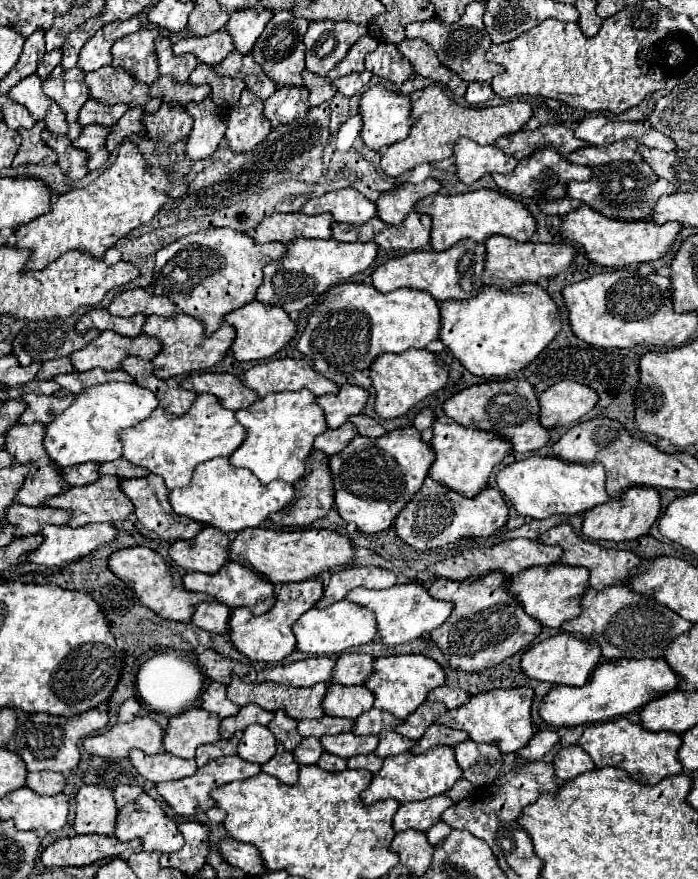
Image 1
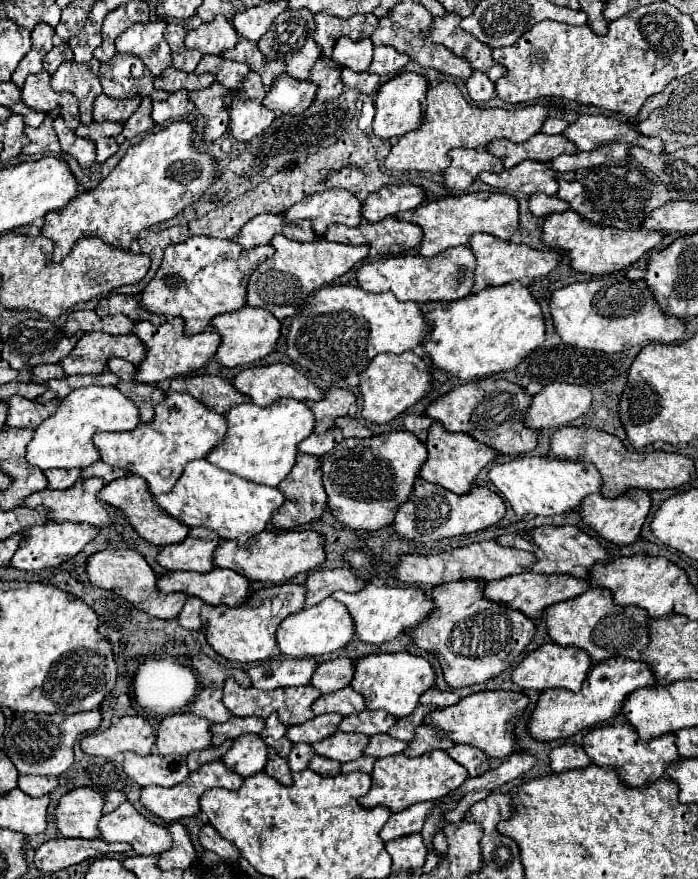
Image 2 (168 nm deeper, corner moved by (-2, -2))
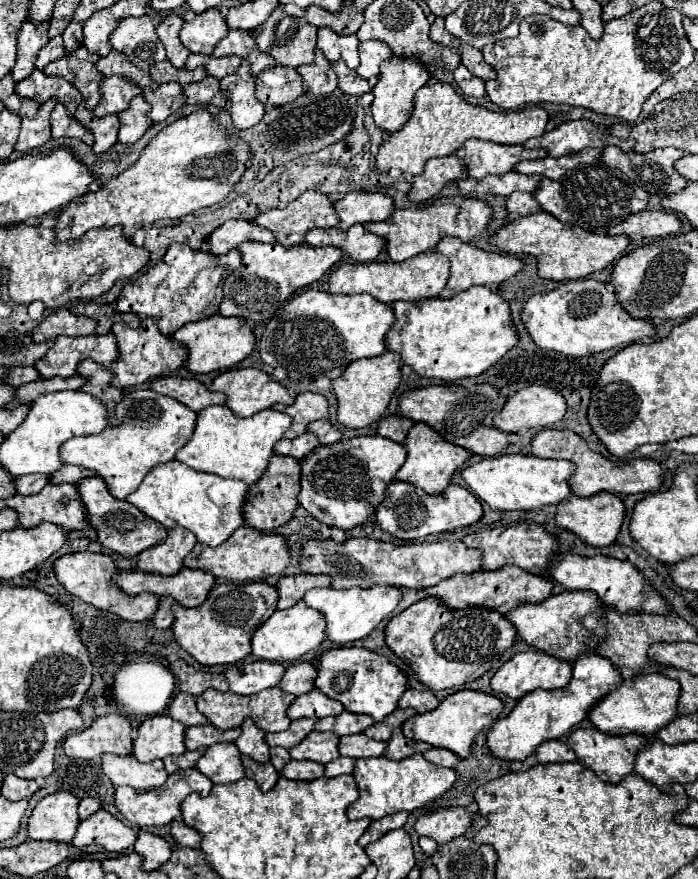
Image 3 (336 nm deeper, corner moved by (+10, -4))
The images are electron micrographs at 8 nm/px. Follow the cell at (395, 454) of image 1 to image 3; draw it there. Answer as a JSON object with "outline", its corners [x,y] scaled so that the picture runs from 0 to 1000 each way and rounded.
{"outline":[[[544,494],[513,496],[470,507],[458,507],[456,514],[447,514],[441,521],[436,521],[436,526],[430,526],[433,557],[427,562],[427,571],[456,594],[467,598],[490,603],[519,598],[536,587],[539,578],[547,573],[556,548],[564,546],[579,523],[582,510]]]}

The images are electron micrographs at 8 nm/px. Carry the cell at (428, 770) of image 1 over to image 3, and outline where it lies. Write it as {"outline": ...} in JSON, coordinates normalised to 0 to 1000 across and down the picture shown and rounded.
{"outline":[[[590,858],[587,862],[579,862],[573,867],[562,867],[553,860],[544,860],[544,862],[510,865],[507,887],[513,892],[516,908],[499,917],[499,931],[542,933],[567,926],[573,922],[590,924],[596,919],[605,919],[613,912],[622,912],[650,894],[653,878],[648,874],[633,874],[607,865],[605,858]]]}

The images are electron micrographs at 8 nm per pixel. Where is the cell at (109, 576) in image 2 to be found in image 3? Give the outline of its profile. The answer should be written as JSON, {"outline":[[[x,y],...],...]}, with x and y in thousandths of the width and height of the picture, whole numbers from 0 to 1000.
{"outline":[[[106,628],[106,630],[95,630],[89,635],[83,635],[77,639],[77,651],[83,655],[83,662],[109,680],[155,694],[178,705],[212,705],[221,701],[221,696],[226,694],[226,680],[221,676],[195,676],[195,678],[183,678],[175,669],[169,669],[163,653],[169,651],[169,646],[163,644],[160,633],[155,630],[132,630],[132,628]]]}

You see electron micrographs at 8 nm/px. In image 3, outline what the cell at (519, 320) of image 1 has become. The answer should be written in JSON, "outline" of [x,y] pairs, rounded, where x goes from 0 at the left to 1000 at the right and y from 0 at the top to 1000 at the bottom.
{"outline":[[[679,325],[642,341],[610,339],[599,344],[564,344],[567,366],[553,382],[553,394],[573,400],[576,412],[607,430],[650,435],[696,423],[745,387],[734,369],[728,344],[699,325]]]}

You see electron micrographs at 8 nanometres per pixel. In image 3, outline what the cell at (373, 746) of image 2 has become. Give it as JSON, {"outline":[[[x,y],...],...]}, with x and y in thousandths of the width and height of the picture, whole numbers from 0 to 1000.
{"outline":[[[504,835],[504,837],[487,840],[487,858],[510,862],[510,865],[547,860],[553,851],[556,851],[556,844],[530,842],[524,835]]]}

